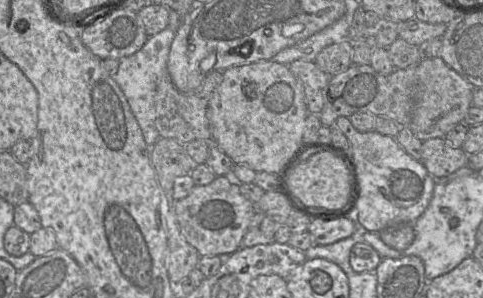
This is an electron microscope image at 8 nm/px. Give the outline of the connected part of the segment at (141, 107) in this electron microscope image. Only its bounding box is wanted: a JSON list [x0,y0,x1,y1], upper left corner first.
[113,27,176,146]

